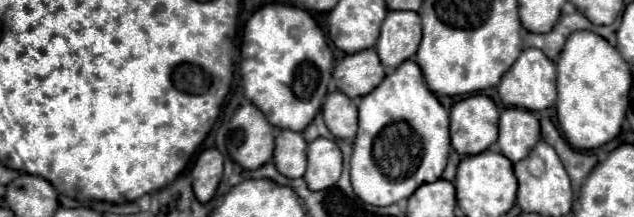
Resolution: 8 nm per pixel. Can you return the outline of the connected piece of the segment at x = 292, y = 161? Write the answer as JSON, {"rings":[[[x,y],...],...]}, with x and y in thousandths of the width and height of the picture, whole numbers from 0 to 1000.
{"rings":[[[445,599],[435,627],[432,756],[451,820],[476,820],[483,793],[483,645],[473,608]]]}

